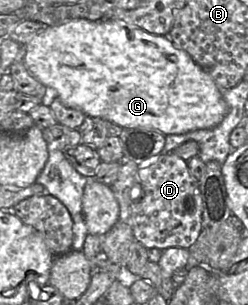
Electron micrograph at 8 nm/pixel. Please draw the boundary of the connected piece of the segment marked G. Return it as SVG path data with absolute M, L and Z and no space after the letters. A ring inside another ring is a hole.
M112 18L96 21L74 19L56 26L45 26L25 45L22 61L28 71L46 88L51 88L53 90L53 95L58 97L64 105L79 109L87 116L102 118L109 122L116 123L122 128L151 128L160 131L166 136L184 134L195 130L214 128L223 121L228 112L228 105L223 98L222 90L217 86L210 74L197 64L187 52L177 48L166 35L149 33L122 20Z

